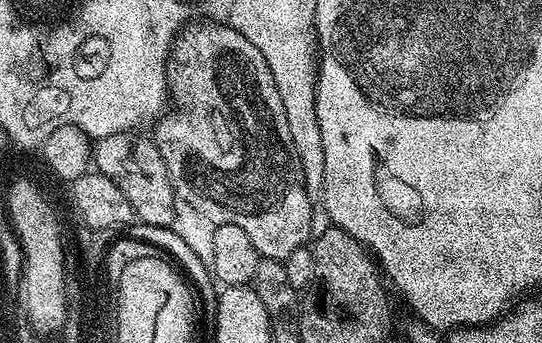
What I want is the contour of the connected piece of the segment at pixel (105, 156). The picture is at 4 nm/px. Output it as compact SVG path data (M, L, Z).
M122 131L94 140L91 148L93 164L97 171L109 177L113 185L117 185L117 189L121 189L121 193L125 193L129 205L135 204L140 224L166 227L172 222L177 196L171 187L171 178L165 169L165 161L156 140L151 137L146 139L139 134L135 131Z

